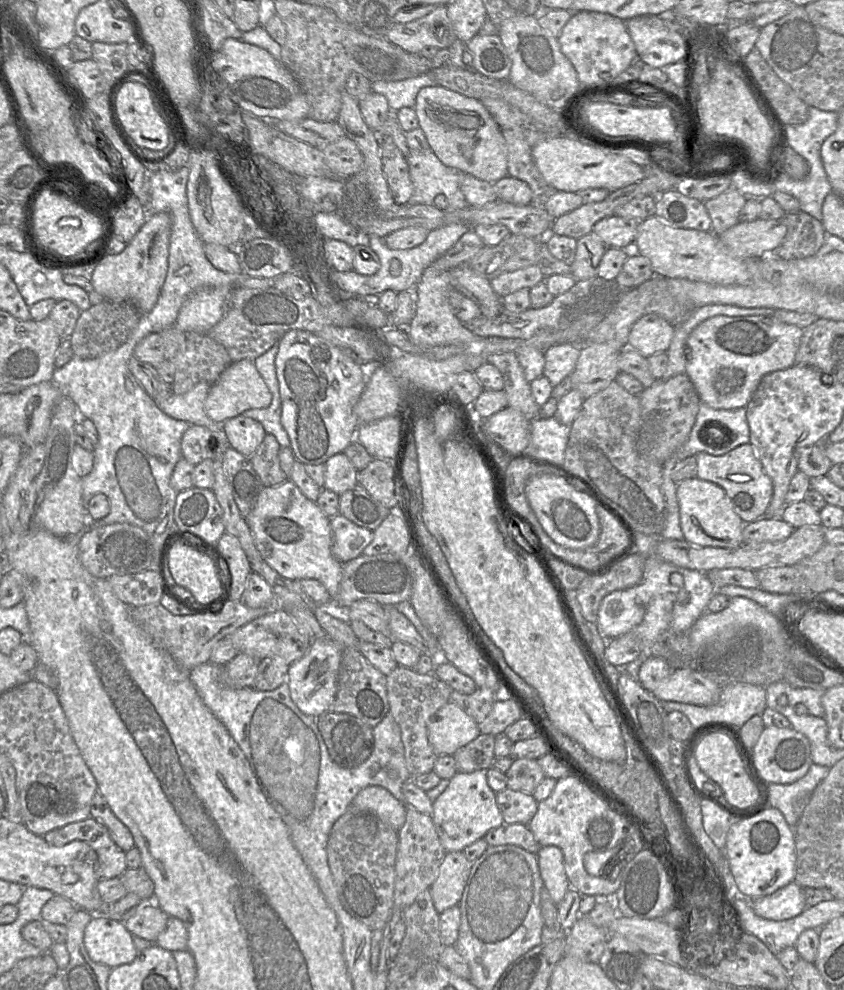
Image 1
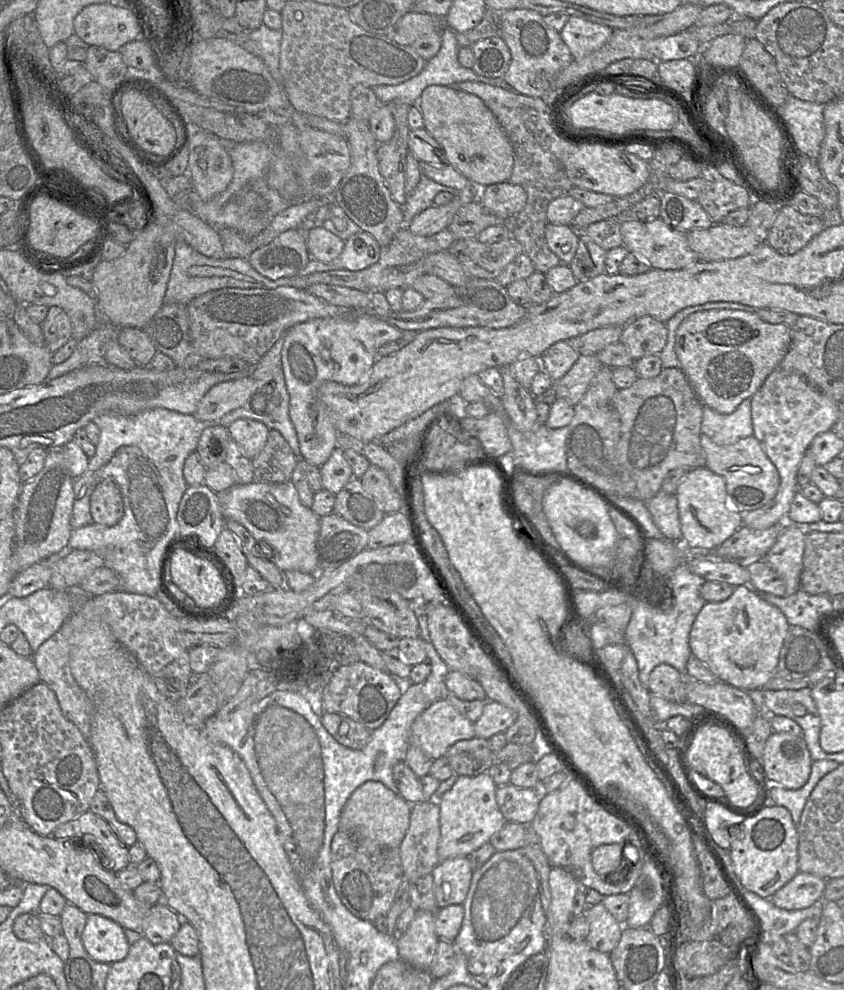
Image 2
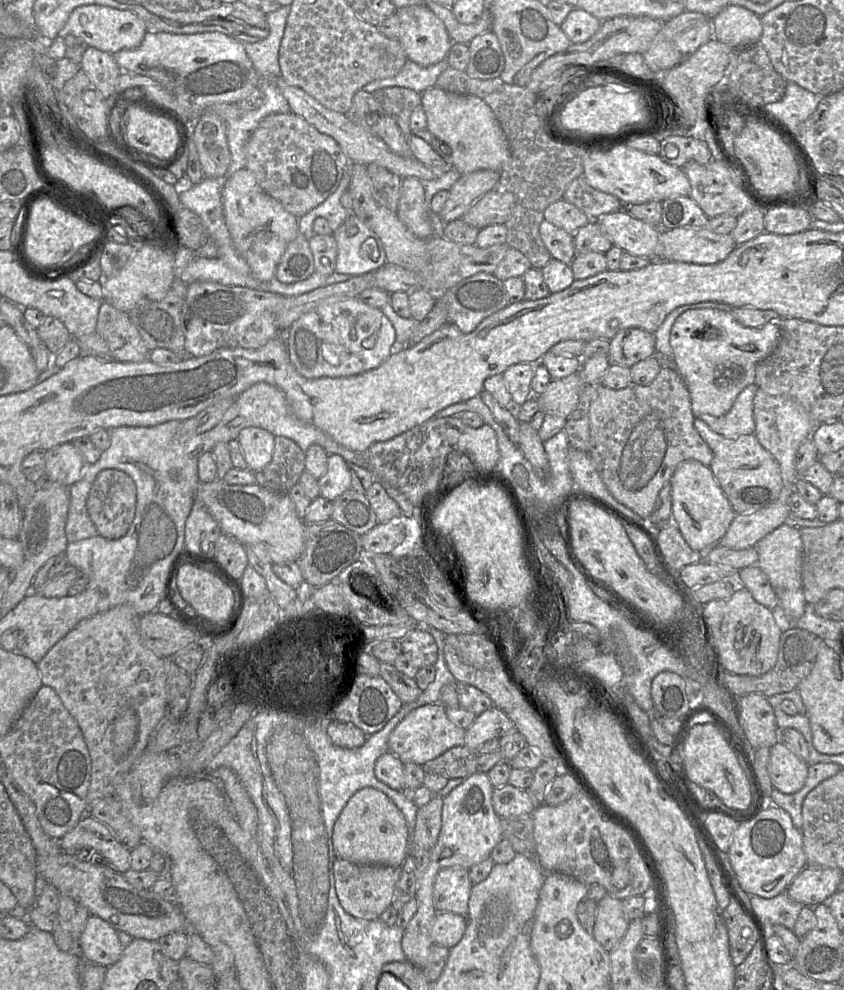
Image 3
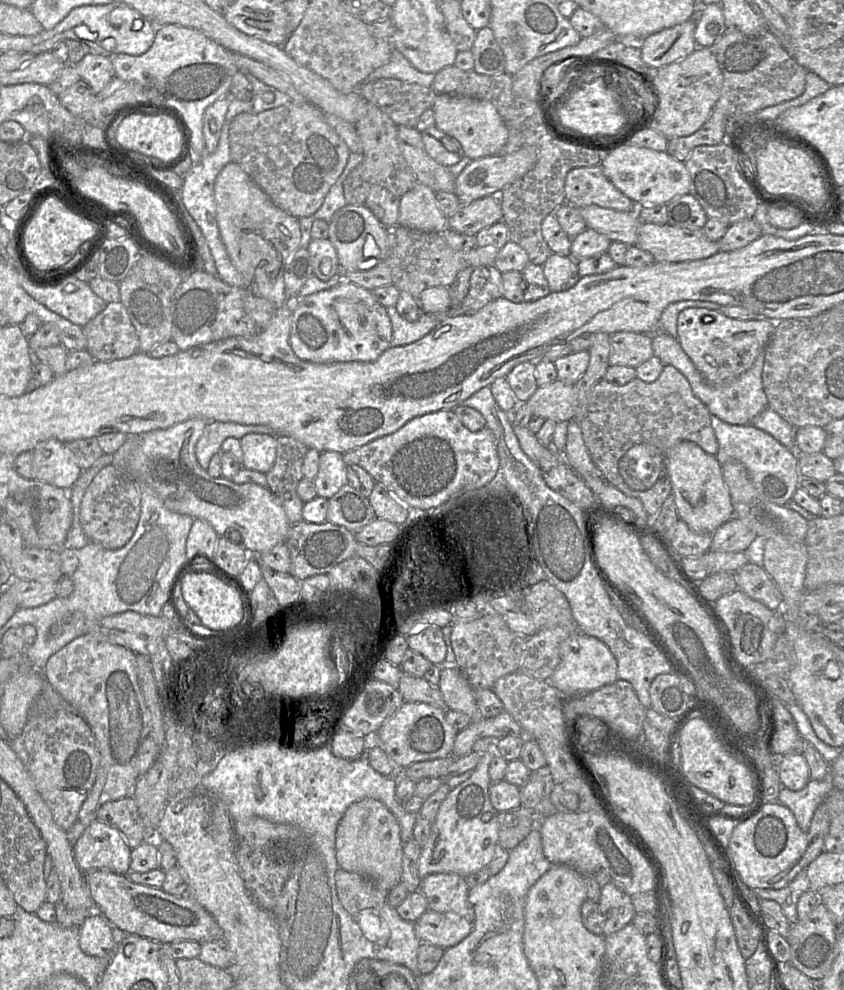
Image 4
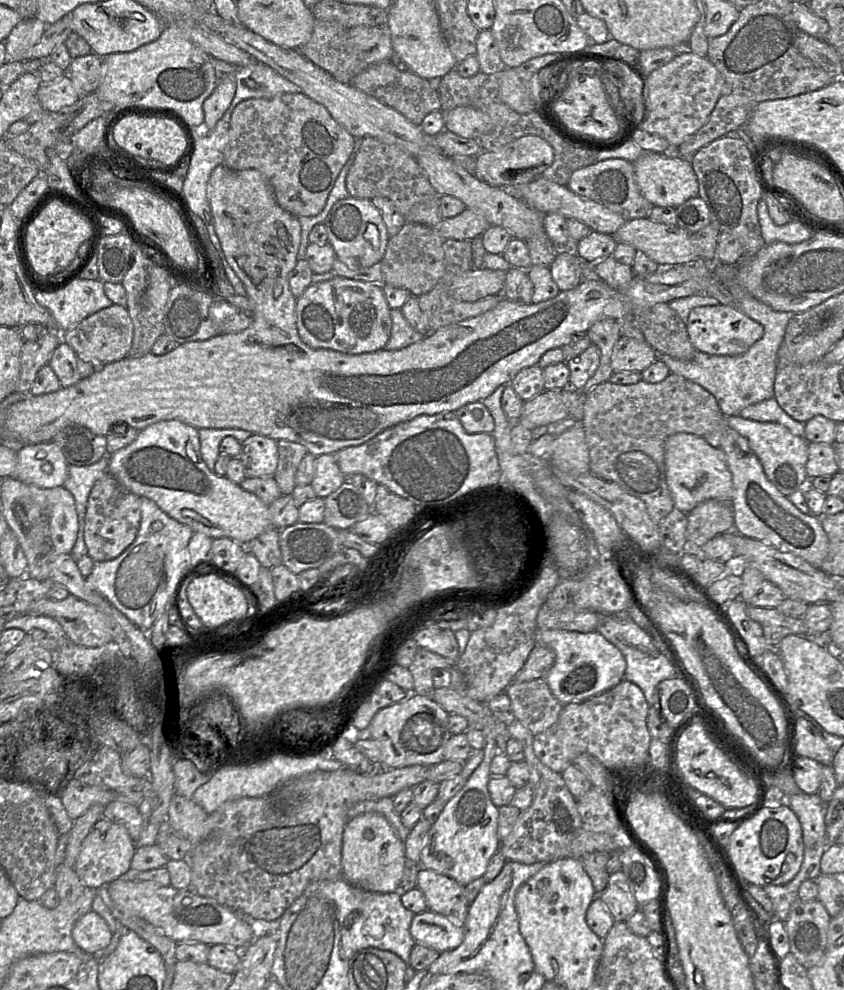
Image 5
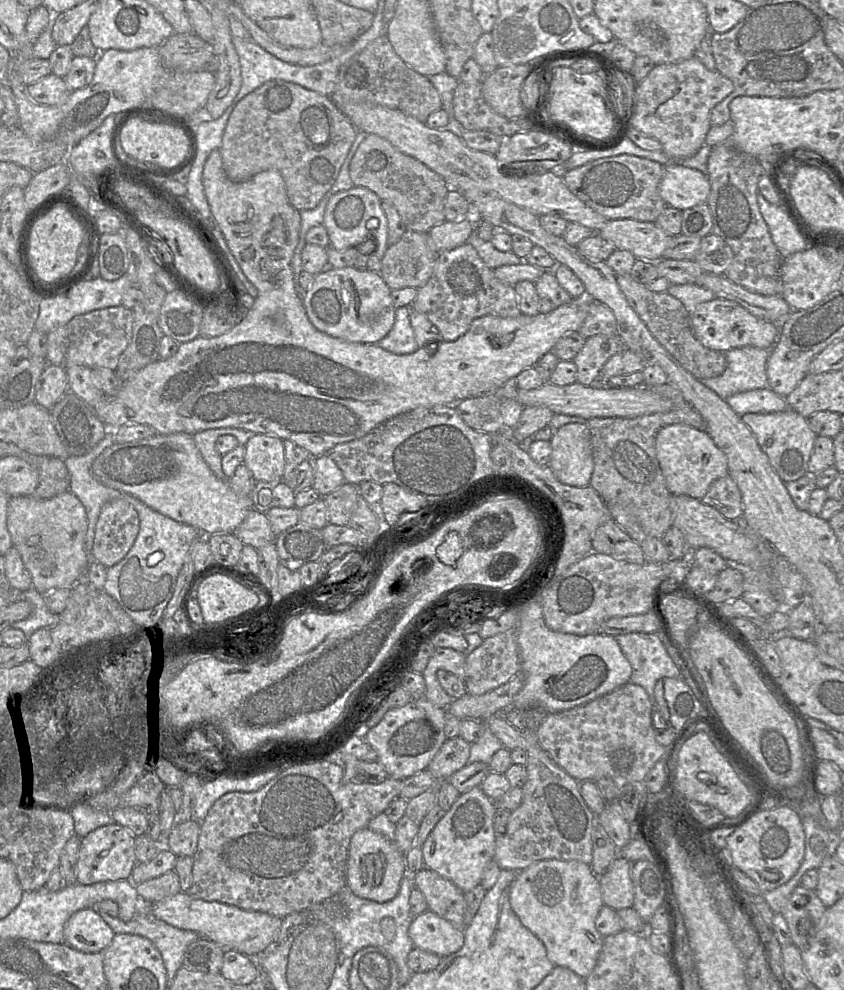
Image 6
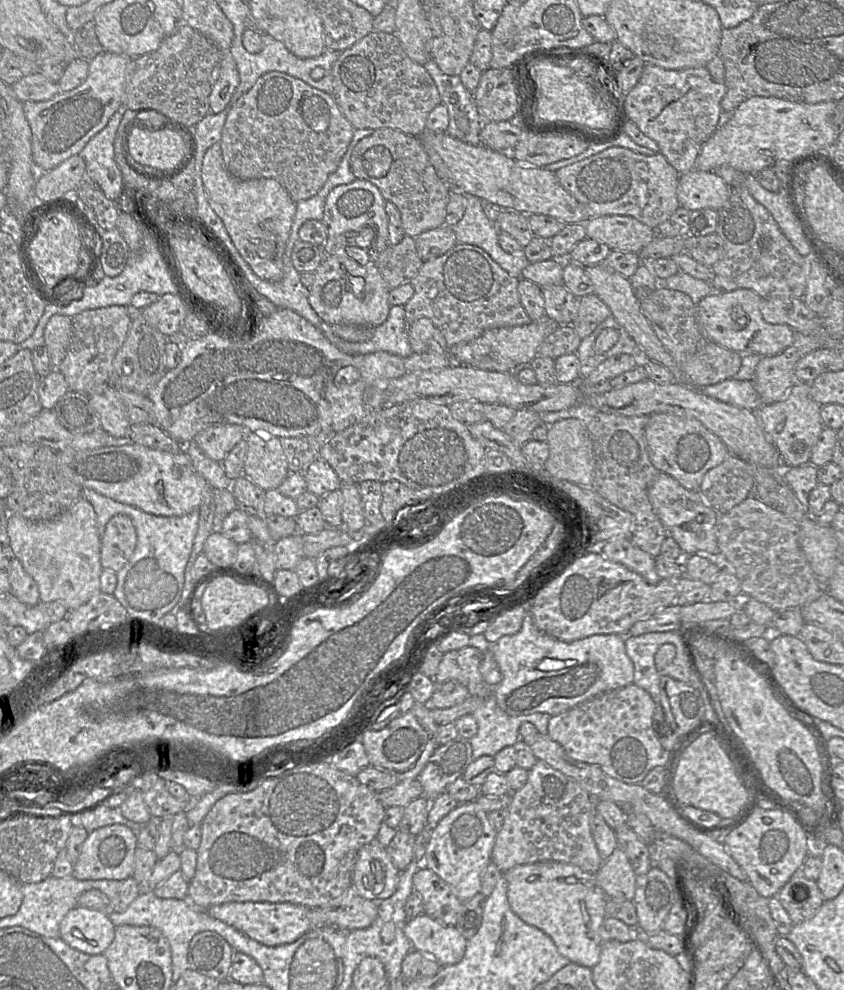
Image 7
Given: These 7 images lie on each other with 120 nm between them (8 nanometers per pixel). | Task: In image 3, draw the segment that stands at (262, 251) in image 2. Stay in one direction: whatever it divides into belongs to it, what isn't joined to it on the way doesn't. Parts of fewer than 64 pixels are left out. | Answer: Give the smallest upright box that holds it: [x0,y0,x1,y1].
[274,233,314,284]

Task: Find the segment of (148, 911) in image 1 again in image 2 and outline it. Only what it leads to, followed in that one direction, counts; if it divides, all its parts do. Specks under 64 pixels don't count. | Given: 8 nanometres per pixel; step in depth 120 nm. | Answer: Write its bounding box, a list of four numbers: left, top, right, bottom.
[141,902,183,943]

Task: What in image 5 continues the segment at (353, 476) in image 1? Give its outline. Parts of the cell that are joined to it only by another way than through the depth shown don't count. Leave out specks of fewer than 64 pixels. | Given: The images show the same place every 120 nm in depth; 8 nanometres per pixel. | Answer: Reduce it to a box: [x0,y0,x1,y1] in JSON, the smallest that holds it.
[311,454,346,498]

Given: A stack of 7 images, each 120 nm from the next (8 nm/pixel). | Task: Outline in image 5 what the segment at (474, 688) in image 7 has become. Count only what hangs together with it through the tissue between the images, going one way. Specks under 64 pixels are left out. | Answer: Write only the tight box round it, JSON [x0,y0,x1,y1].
[408,648,454,697]

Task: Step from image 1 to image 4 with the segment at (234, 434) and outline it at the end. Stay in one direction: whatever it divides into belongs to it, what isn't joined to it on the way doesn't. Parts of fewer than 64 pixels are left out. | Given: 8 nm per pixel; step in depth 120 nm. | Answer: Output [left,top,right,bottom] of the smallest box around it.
[240,433,277,473]

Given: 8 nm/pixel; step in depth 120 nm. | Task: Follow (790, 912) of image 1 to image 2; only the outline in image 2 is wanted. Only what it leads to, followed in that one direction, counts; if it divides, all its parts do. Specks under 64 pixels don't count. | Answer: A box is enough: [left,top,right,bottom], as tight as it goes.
[771,872,826,910]

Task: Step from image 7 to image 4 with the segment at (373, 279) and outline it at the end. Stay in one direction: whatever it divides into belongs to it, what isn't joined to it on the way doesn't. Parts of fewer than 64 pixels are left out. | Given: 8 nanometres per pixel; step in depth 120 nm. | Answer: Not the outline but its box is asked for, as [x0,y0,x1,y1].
[290,280,392,363]

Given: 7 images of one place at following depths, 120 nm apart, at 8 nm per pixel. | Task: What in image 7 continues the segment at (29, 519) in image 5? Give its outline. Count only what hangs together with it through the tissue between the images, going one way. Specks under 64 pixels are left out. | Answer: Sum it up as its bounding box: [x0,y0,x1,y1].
[7,497,101,611]

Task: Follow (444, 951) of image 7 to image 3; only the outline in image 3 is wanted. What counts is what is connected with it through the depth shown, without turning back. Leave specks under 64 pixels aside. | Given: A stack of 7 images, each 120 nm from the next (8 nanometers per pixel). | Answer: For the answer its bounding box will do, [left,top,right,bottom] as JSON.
[431,912,467,949]

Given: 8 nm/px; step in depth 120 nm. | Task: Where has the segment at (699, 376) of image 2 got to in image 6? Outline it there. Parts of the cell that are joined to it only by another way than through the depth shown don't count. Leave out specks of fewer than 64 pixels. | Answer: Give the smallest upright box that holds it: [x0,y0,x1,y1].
[690,297,779,352]

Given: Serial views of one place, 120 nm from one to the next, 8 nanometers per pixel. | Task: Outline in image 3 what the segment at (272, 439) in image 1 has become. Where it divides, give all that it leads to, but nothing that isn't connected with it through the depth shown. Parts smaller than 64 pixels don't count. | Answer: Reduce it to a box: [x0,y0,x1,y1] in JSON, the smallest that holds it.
[255,436,305,493]

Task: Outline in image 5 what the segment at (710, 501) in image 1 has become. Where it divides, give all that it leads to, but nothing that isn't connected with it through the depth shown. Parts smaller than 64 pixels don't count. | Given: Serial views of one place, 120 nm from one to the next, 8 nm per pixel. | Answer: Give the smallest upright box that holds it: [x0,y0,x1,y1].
[664,432,732,513]

